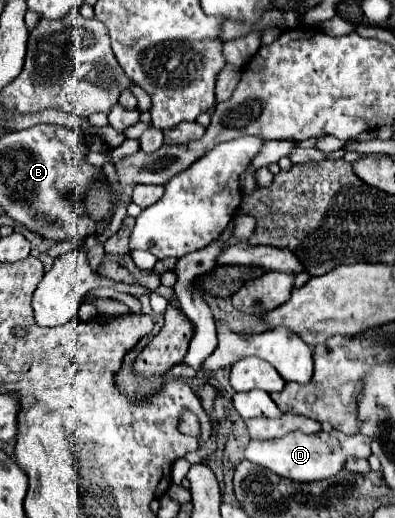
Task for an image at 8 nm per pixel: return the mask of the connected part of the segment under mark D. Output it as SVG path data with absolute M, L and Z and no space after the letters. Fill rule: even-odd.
M292 431L280 439L268 441L250 441L246 447L246 459L258 463L280 477L288 477L292 481L318 481L336 475L348 457L370 457L370 437L356 433L346 435L340 431L330 433L314 433L306 435L302 431Z

